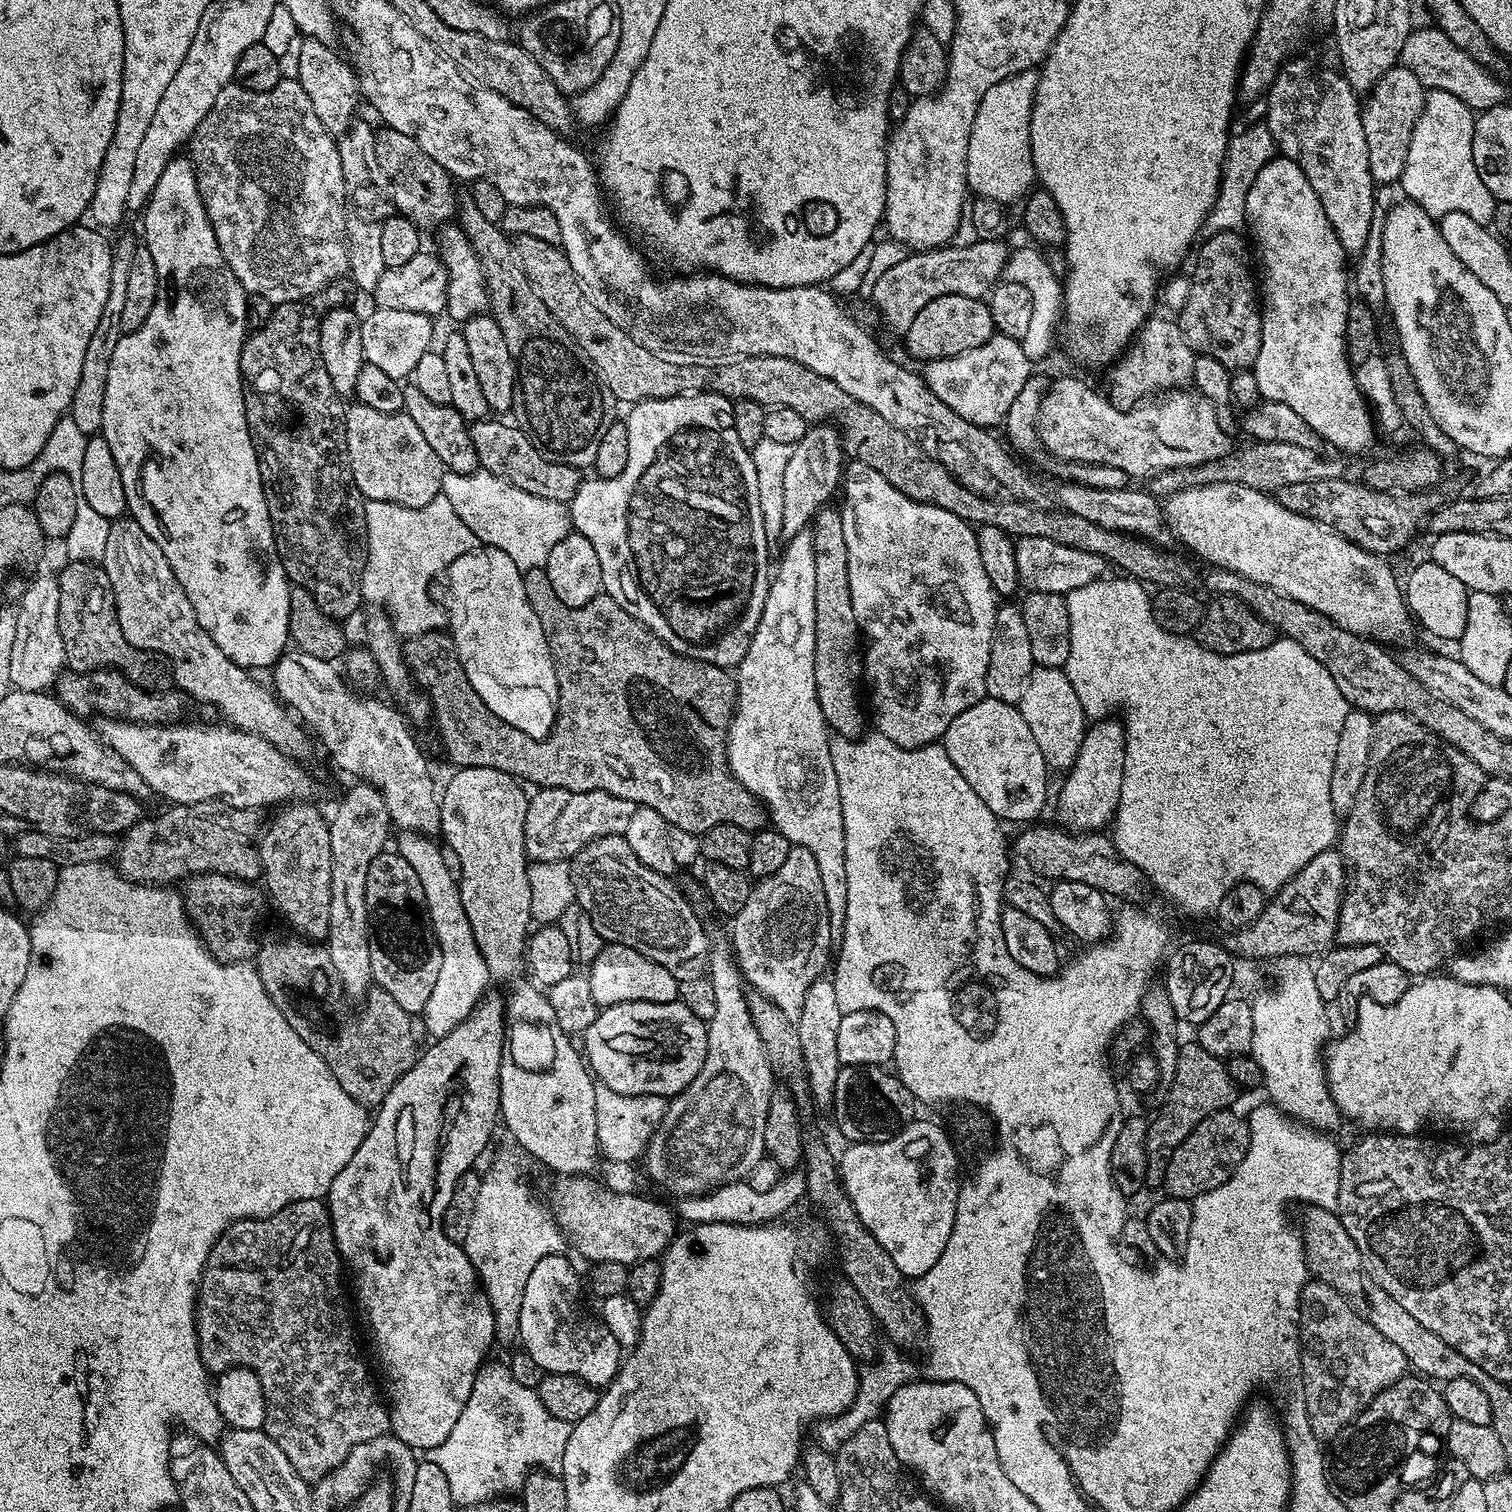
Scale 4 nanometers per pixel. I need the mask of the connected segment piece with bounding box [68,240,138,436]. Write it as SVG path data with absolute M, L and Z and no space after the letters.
M124 240L121 244L117 243L115 245L112 257L110 295L106 300L102 316L98 320L97 329L90 336L89 345L86 346L81 377L78 380L78 387L74 392L74 398L68 411L80 430L89 436L100 432L103 403L105 402L106 377L109 374L111 355L114 354L114 349L123 336L121 330L122 313L126 303L130 266L134 262L137 247L137 241L132 240Z

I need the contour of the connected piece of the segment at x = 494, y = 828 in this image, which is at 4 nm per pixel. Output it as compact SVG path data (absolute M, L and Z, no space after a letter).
M478 766L477 768L456 768L453 776L449 778L448 785L443 785L442 795L439 797L440 802L440 832L444 840L448 843L447 851L456 855L456 860L460 863L460 872L458 868L458 883L460 886L460 901L466 910L466 918L470 922L470 930L474 930L474 940L478 946L478 950L482 954L482 958L488 967L488 975L493 981L496 980L512 980L526 964L526 945L530 935L530 927L528 923L534 920L532 915L532 882L528 877L530 861L526 850L524 849L524 815L528 809L530 799L529 793L524 793L525 785L517 780L515 776L506 774L502 770L494 770L486 766Z

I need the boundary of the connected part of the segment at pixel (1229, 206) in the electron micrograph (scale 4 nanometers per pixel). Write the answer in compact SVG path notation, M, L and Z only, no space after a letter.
M1249 123L1245 128L1245 132L1237 131L1228 141L1228 153L1224 167L1220 169L1220 189L1214 206L1208 211L1206 228L1209 233L1234 232L1245 227L1248 219L1246 194L1250 194L1250 186L1254 178L1258 178L1258 170L1262 170L1262 166L1277 155L1278 149L1267 123Z

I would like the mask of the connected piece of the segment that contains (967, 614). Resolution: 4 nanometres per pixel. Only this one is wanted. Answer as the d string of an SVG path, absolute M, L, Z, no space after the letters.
M848 460L844 465L844 474L842 477L842 496L844 492L844 508L840 512L842 518L842 534L846 534L846 558L848 559L848 569L850 570L850 602L854 602L854 618L858 622L863 639L866 641L866 651L862 656L862 672L866 677L866 688L872 691L872 708L870 704L870 720L874 723L875 731L882 733L886 738L890 738L890 742L894 742L903 748L921 748L927 744L935 745L937 741L944 735L944 731L950 726L950 722L954 722L954 718L958 718L958 714L962 714L962 710L966 710L970 706L974 706L979 700L985 699L986 696L986 670L990 666L990 642L992 635L996 633L996 609L998 607L998 597L996 592L990 586L990 578L986 578L986 570L982 570L982 558L978 558L978 542L976 541L976 528L966 523L962 518L958 518L958 514L950 514L950 510L942 510L938 506L930 506L923 504L917 500L906 498L906 494L902 494L902 490L894 490L894 486L890 486L890 482L886 482L886 478L882 478L882 474L878 474L878 470L866 466L857 460Z

